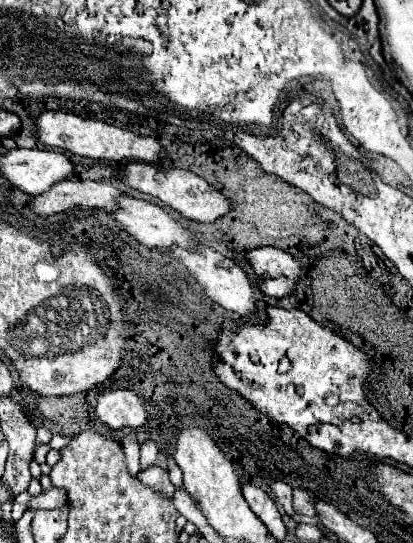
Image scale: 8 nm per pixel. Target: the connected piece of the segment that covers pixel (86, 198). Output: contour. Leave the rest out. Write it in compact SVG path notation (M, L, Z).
M64 180L54 184L48 192L34 196L32 210L40 216L50 216L68 208L104 208L116 212L116 200L124 196L108 182L96 180Z

